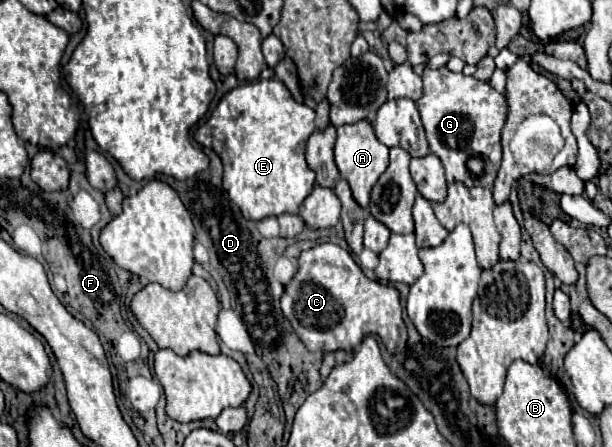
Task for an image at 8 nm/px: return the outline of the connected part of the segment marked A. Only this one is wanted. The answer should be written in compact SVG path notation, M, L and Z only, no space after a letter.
M362 119L352 125L340 125L338 127L338 139L334 145L334 159L340 171L340 177L344 177L352 189L352 195L362 207L368 207L370 189L378 181L378 177L388 167L388 147L376 139L374 127L368 119Z

